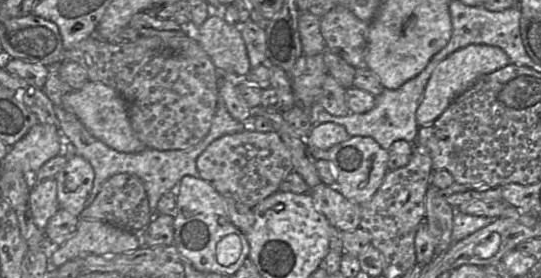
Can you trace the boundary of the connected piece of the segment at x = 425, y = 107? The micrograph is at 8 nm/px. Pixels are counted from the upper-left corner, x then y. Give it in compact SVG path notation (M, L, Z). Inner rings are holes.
M470 44L450 54L438 63L425 87L423 99L416 111L419 127L431 125L461 93L466 91L479 77L511 64L501 48L485 44Z

